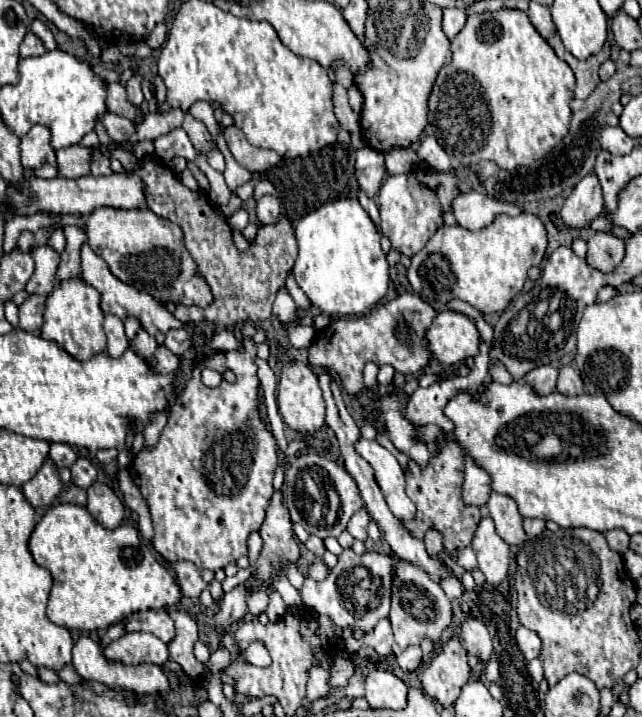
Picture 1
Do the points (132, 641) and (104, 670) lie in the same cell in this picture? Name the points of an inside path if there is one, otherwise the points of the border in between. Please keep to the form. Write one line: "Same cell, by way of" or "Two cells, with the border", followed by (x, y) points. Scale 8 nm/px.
Two cells, with the border (104, 649), (105, 656), (110, 661), (122, 662), (123, 664), (130, 665), (137, 665), (142, 663), (153, 663), (160, 665)

